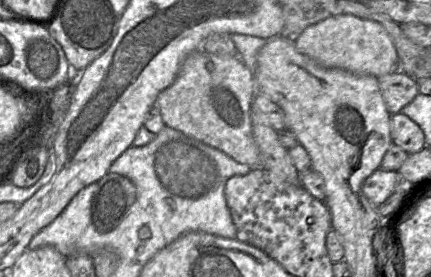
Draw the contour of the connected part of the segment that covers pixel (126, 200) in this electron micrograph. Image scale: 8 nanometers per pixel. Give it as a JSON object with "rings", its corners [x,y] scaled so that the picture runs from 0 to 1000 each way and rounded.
{"rings":[[[251,621],[227,657],[211,726],[211,794],[234,841],[265,830],[318,722],[318,679],[295,639]]]}

